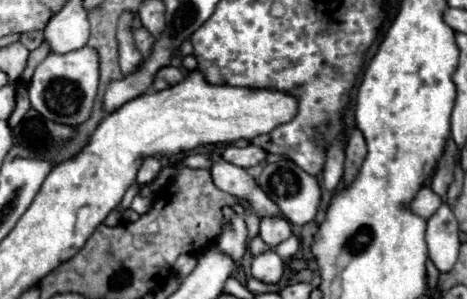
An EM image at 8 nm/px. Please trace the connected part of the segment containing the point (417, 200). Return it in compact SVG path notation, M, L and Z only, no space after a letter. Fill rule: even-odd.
M422 186L422 188L416 192L416 196L412 198L412 202L410 202L408 208L410 208L414 214L422 216L422 218L430 218L430 216L438 210L440 204L442 204L442 198L436 196L436 194L430 190L430 186Z

